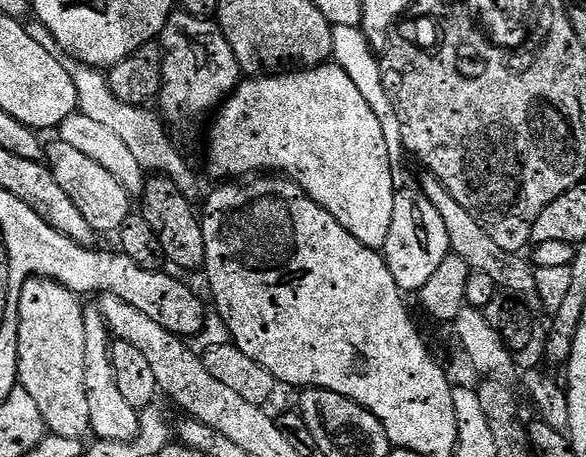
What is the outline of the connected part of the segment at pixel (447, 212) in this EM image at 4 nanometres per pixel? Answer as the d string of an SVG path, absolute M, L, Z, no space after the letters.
M423 174L417 184L425 194L425 198L429 198L429 202L433 202L437 214L441 214L441 219L445 222L445 234L449 234L451 252L465 258L465 262L472 271L488 275L498 289L504 290L510 295L519 296L527 308L540 309L542 304L540 295L537 294L535 268L528 257L518 252L501 250L501 246L497 246L497 242L493 242L493 238L489 238L487 231L470 216L465 210L465 206L461 206L461 202L457 202L457 198L453 198L453 194L449 194L449 190L445 190L445 186L437 177Z

